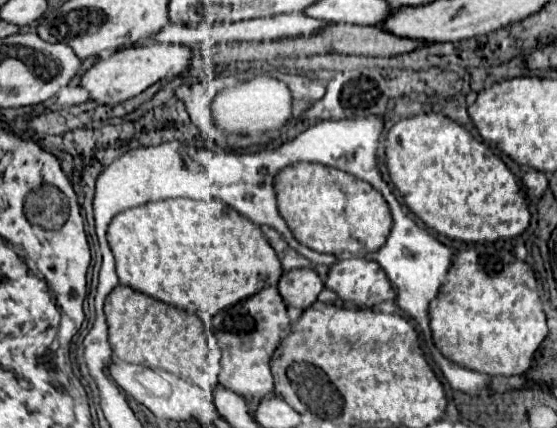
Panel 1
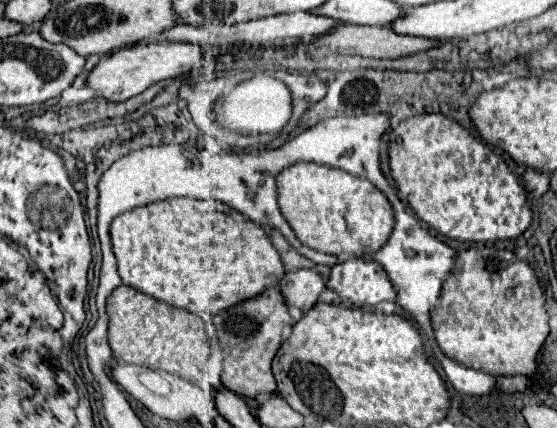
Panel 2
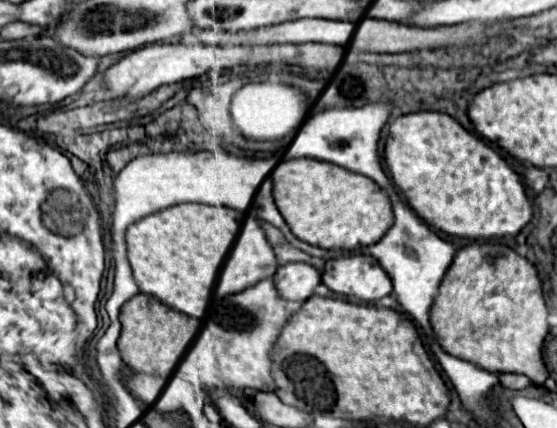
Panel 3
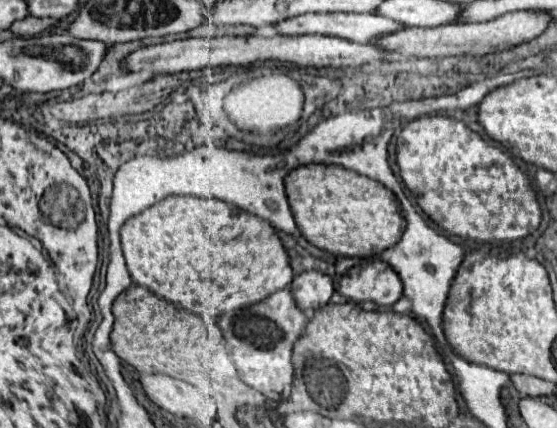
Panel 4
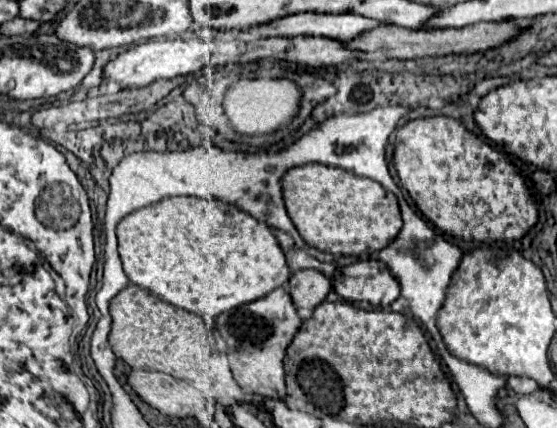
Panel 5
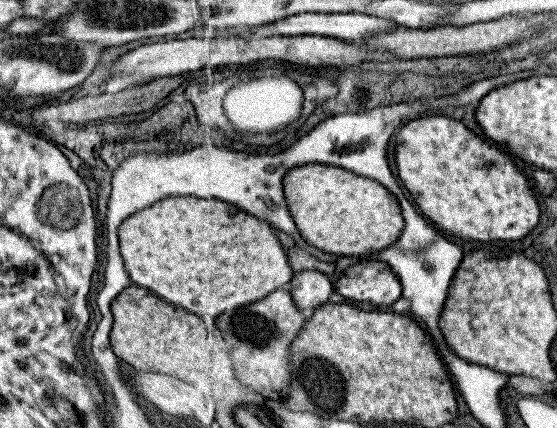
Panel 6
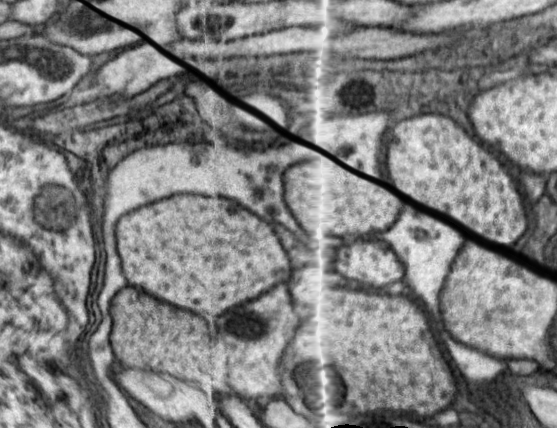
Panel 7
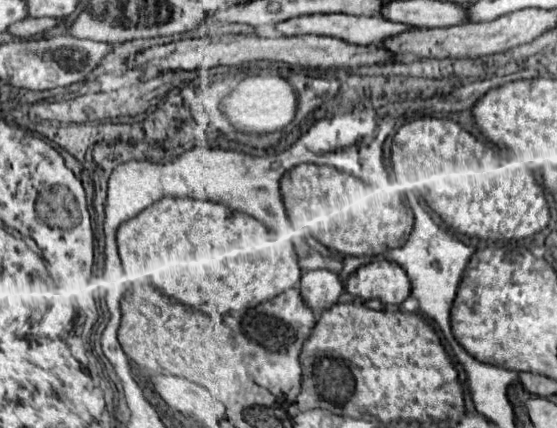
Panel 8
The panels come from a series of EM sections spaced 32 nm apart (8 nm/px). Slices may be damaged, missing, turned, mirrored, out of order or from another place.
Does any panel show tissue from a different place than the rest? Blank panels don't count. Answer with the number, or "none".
none

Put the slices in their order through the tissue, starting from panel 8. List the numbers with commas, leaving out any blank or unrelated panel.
8, 4, 6, 5, 3, 7, 2, 1

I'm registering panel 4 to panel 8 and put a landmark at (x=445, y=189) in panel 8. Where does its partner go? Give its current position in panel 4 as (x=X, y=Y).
(x=439, y=192)

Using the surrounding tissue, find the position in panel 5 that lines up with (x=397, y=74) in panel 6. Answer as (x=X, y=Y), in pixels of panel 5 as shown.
(x=397, y=74)

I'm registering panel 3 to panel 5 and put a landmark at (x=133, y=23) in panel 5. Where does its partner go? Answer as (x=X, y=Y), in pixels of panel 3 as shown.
(x=138, y=27)

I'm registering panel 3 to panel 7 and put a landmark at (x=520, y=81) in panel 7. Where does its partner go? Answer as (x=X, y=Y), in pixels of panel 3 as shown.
(x=518, y=81)

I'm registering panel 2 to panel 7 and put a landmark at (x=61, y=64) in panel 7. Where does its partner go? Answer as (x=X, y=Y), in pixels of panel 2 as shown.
(x=58, y=62)

